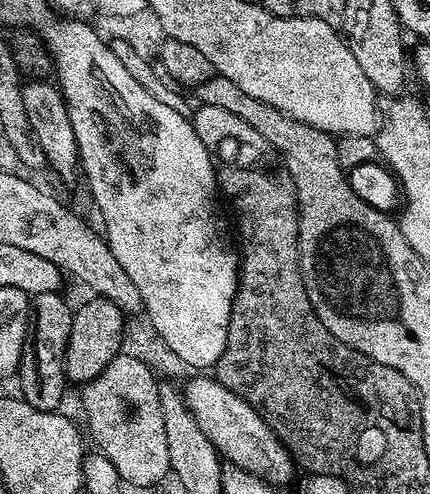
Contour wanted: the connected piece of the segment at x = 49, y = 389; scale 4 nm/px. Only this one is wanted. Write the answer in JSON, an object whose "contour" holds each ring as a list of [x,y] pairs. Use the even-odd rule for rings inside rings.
{"contour":[[[60,293],[39,294],[32,299],[29,334],[25,337],[25,347],[21,353],[19,379],[21,378],[20,397],[25,399],[31,408],[56,411],[65,398],[65,349],[71,336],[73,323],[72,305],[61,299]]]}

